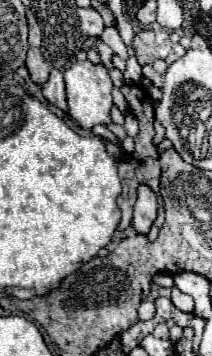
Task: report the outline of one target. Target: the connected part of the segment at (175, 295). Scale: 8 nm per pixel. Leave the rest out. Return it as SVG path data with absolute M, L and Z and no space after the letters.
M172 285L172 289L170 289L170 291L172 291L172 297L170 297L170 299L172 299L172 303L174 303L174 305L176 305L180 311L190 313L190 311L194 309L194 301L190 299L190 295L182 293L182 291L180 291L176 285Z

